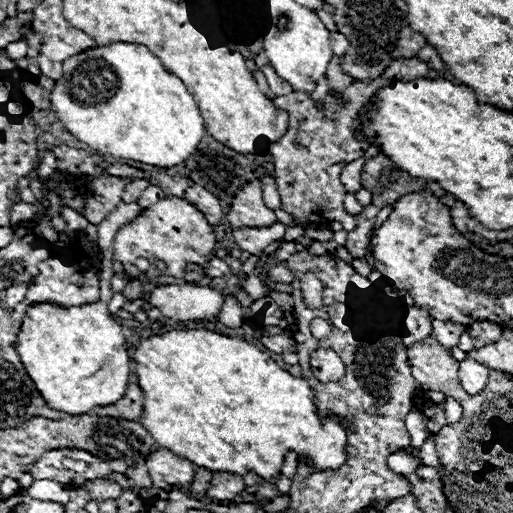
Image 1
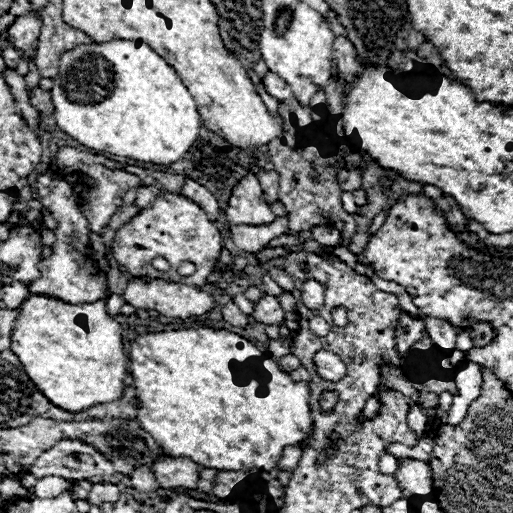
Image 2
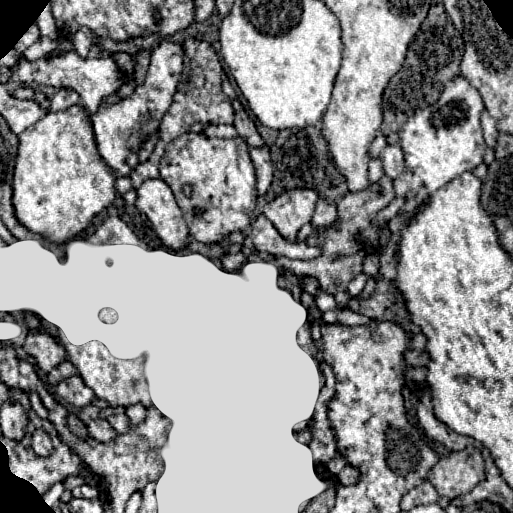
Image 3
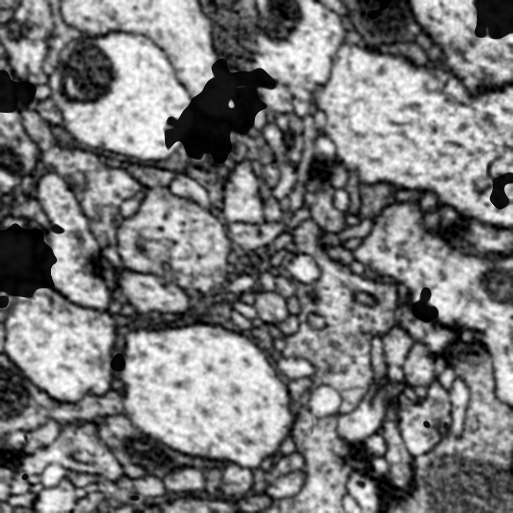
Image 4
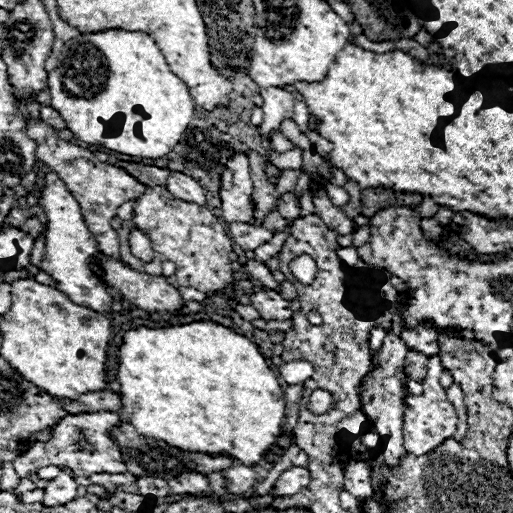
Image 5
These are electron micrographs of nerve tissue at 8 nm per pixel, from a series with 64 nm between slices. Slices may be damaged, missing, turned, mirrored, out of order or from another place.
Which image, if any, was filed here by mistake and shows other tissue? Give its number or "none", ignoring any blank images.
none

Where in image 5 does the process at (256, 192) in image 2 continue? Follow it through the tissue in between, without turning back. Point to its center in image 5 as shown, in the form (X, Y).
(237, 185)

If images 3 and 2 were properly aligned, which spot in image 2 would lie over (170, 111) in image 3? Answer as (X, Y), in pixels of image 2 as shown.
(91, 222)

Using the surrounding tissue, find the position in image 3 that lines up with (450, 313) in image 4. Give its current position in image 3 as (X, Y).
(346, 437)

